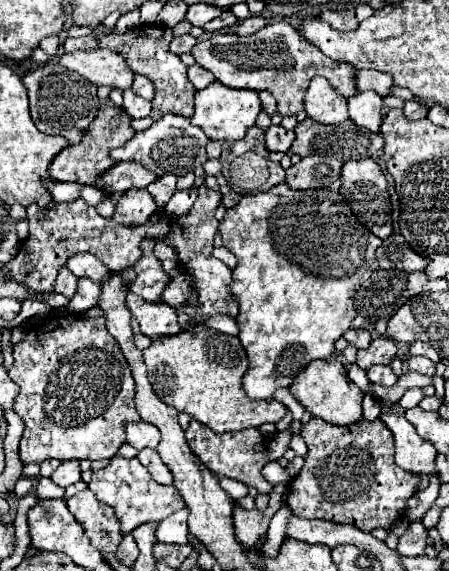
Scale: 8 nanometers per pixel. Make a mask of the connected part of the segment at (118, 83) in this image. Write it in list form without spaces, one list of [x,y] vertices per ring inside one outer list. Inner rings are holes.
[[[78,50],[68,52],[60,58],[60,64],[82,74],[96,86],[104,84],[108,88],[128,90],[132,86],[134,72],[128,68],[122,54],[112,50]]]

